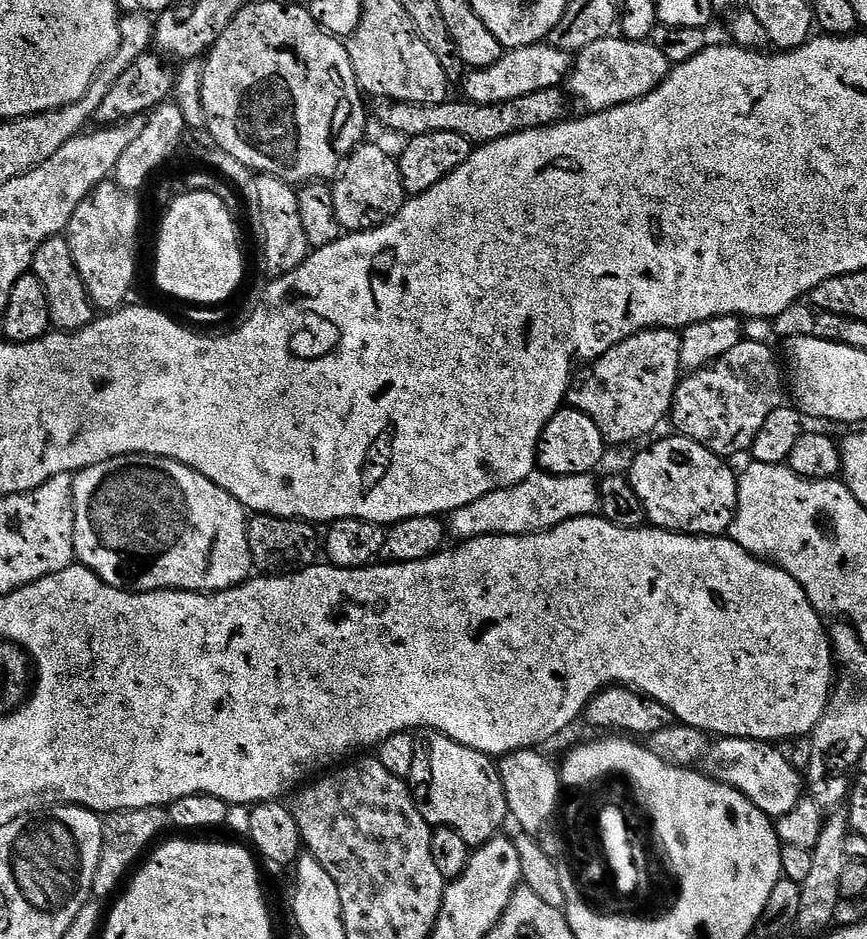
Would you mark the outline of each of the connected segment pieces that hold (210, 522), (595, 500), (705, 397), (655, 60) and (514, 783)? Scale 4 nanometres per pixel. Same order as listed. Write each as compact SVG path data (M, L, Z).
M119 456L75 473L76 560L102 582L137 592L225 592L253 575L246 509L210 478L161 456Z
M537 470L518 482L518 486L494 490L478 498L478 502L470 502L470 506L454 510L450 514L450 532L460 542L483 536L531 536L534 532L549 532L567 520L597 515L600 511L599 489L597 477L592 474L551 476Z
M744 338L730 354L722 354L713 364L681 379L672 395L670 424L672 420L679 435L706 446L714 455L733 458L751 449L762 422L785 403L784 396L786 400L786 380L777 353L775 356L766 345Z
M613 34L575 53L572 70L566 77L566 88L571 99L581 100L588 107L585 109L589 113L605 112L611 108L634 102L638 98L646 98L646 94L653 92L668 77L669 71L670 65L666 54L662 54L658 46L654 46L648 40L626 40L623 35Z
M523 748L510 753L508 756L499 757L498 760L502 790L506 794L506 802L508 803L508 815L513 821L516 819L516 824L520 827L519 831L523 835L535 840L539 840L540 836L548 834L550 825L557 815L556 807L562 791L559 767L555 763L551 764L540 752L543 751L536 748Z

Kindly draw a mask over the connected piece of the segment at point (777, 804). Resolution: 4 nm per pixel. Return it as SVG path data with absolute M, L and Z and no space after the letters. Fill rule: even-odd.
M717 739L703 758L702 771L705 776L711 776L713 780L738 790L746 798L750 798L750 802L754 802L758 810L773 818L790 814L790 810L798 806L801 796L806 792L806 780L801 769L790 766L790 762L782 758L779 747L772 742Z

